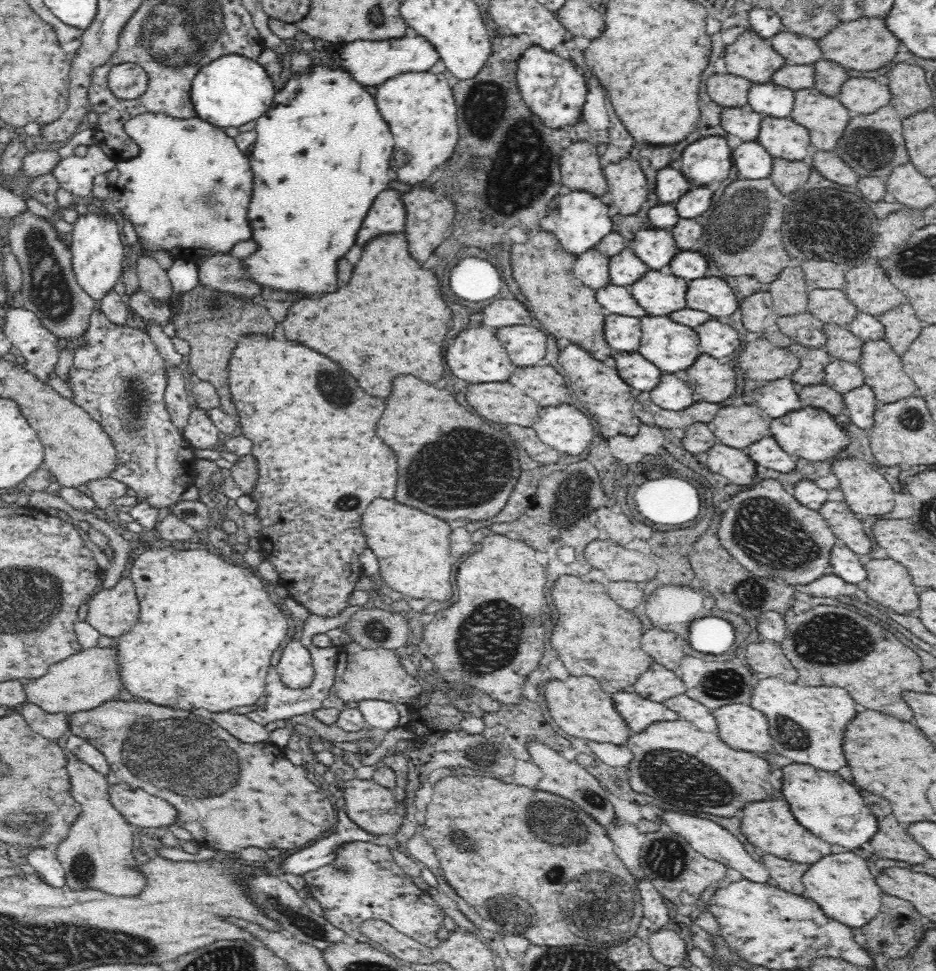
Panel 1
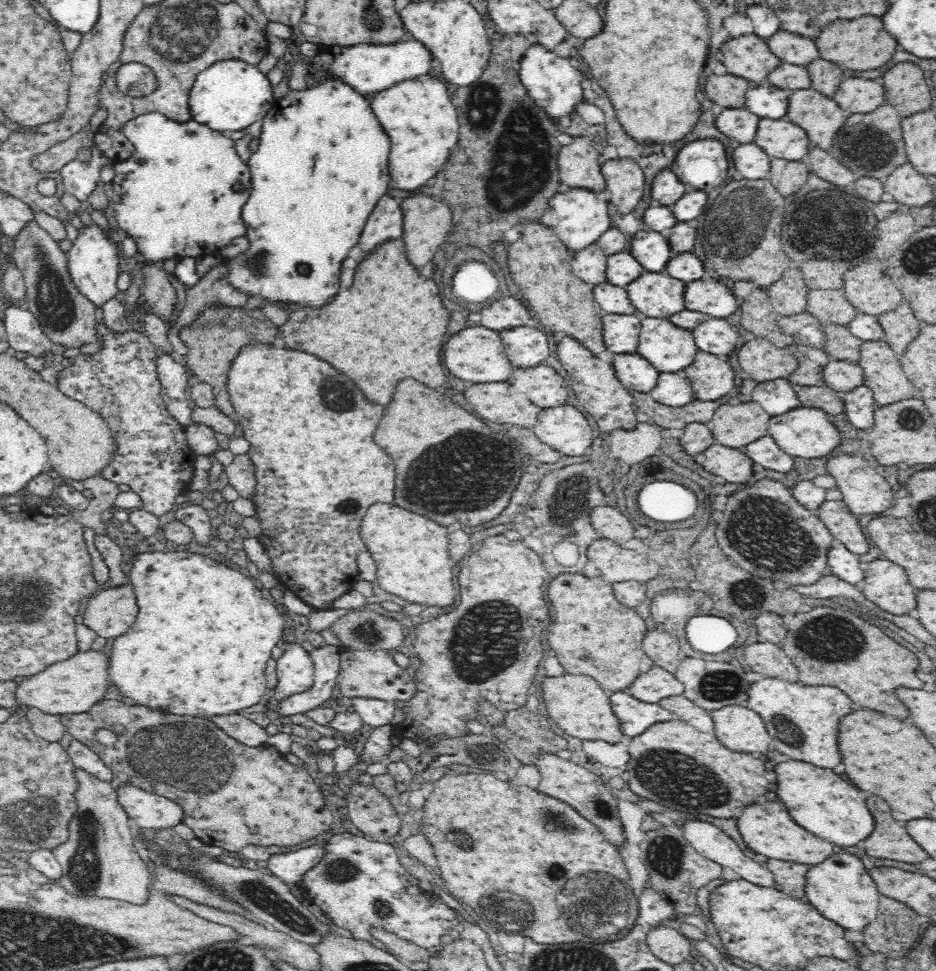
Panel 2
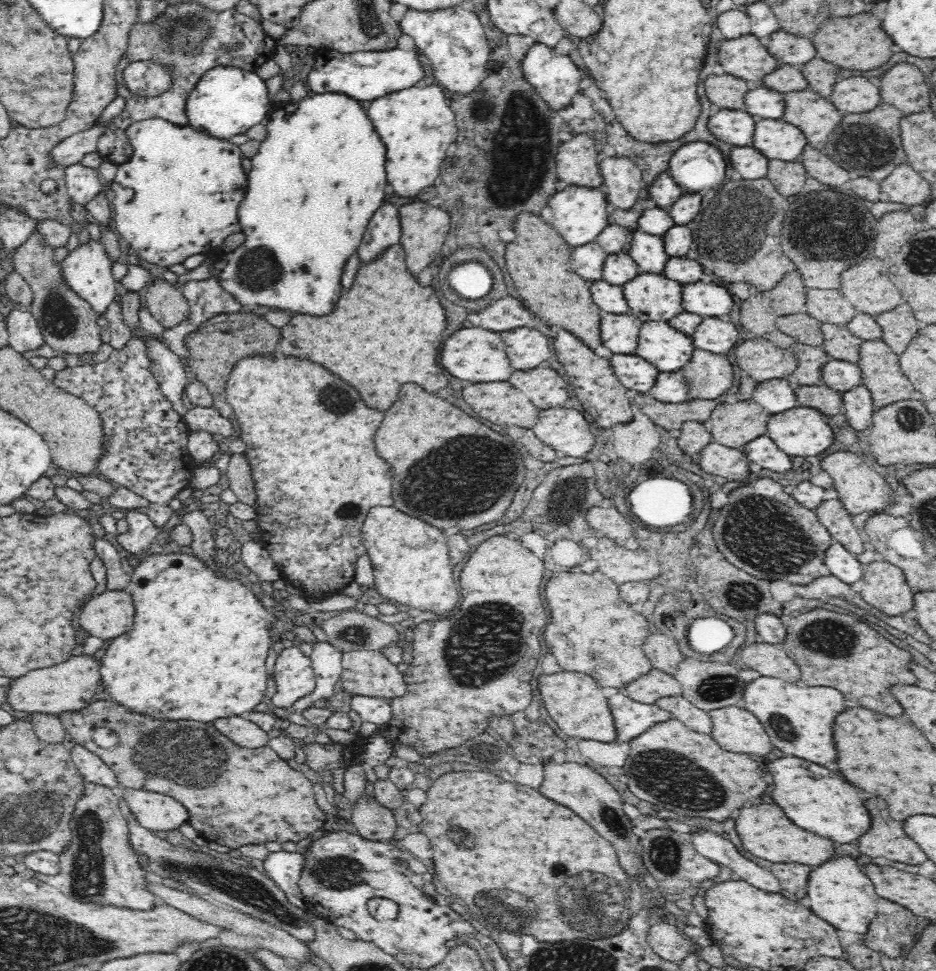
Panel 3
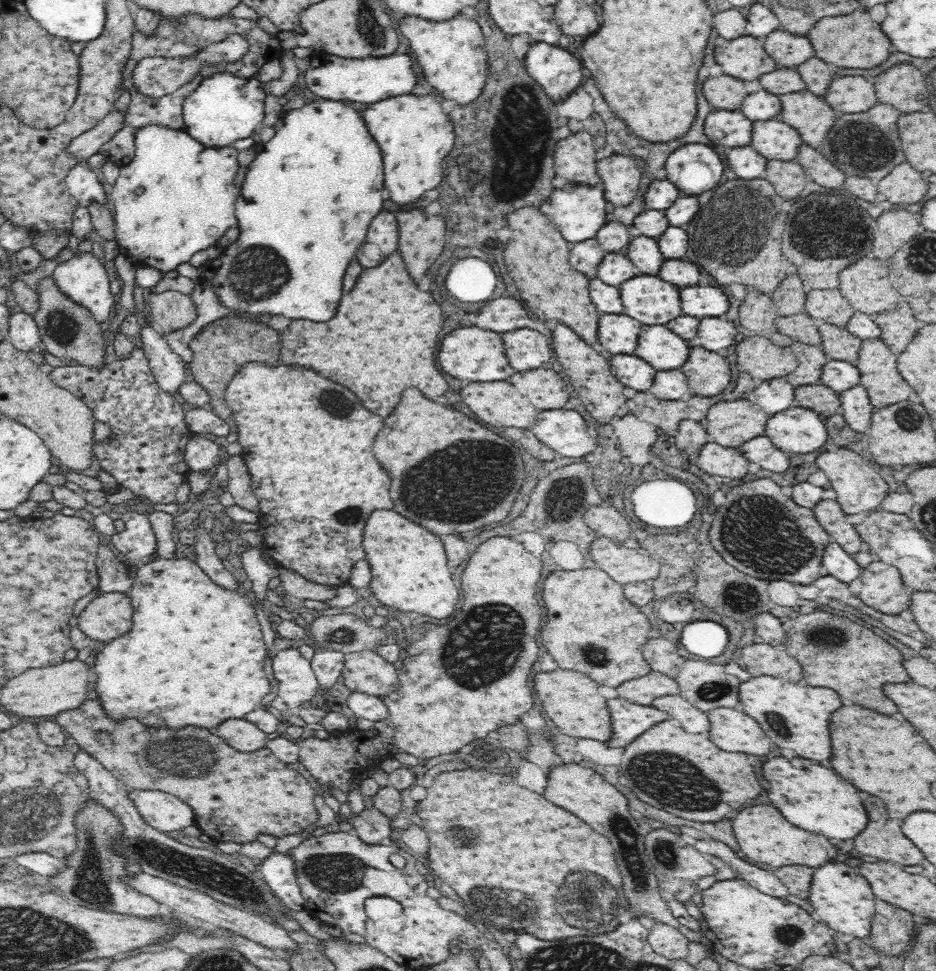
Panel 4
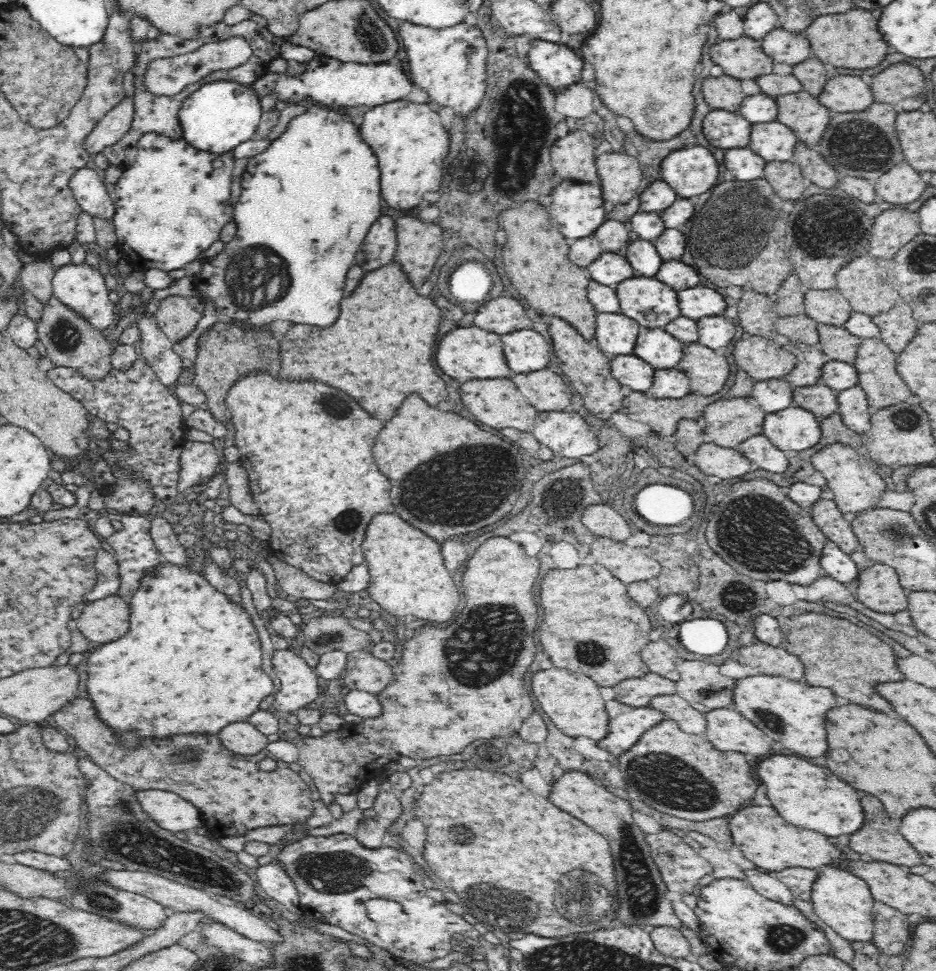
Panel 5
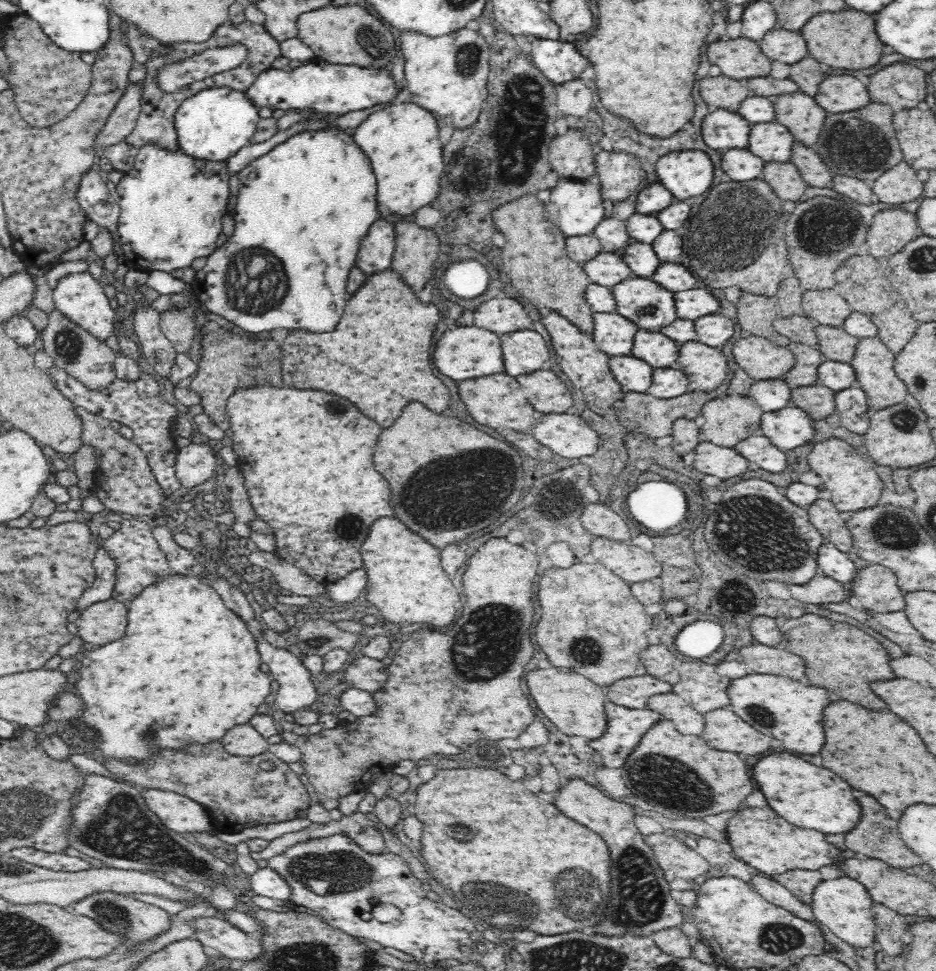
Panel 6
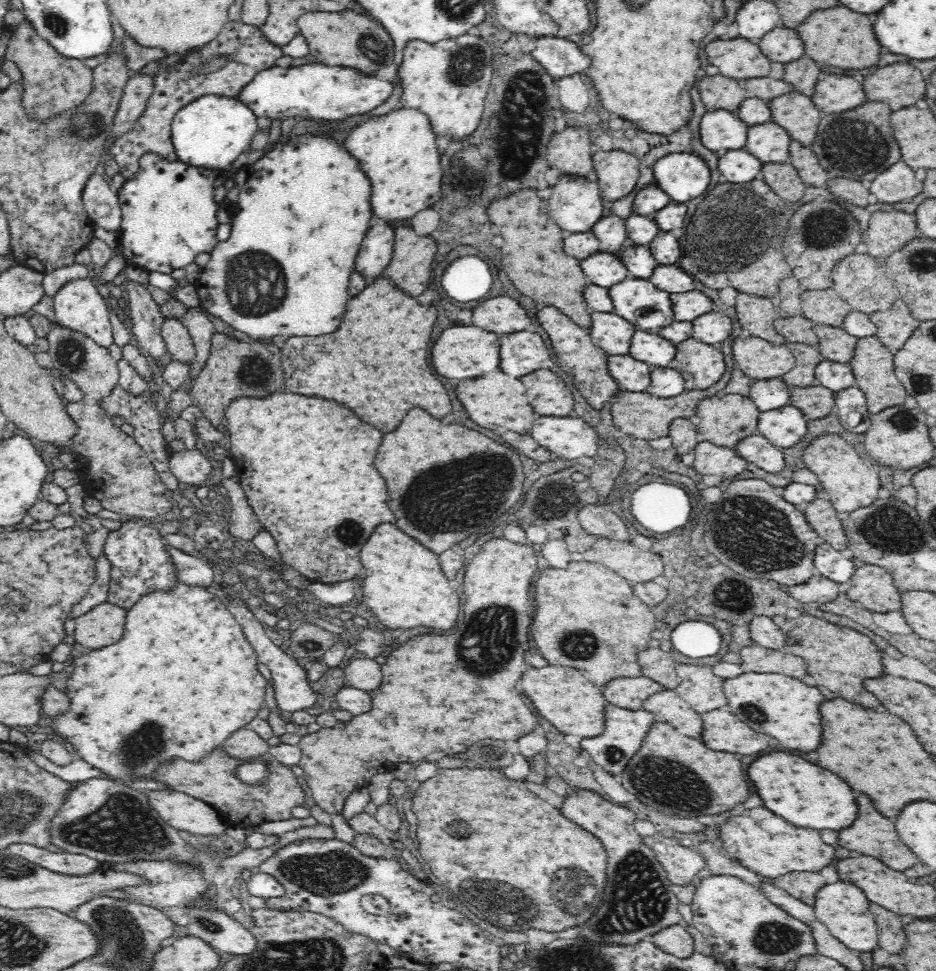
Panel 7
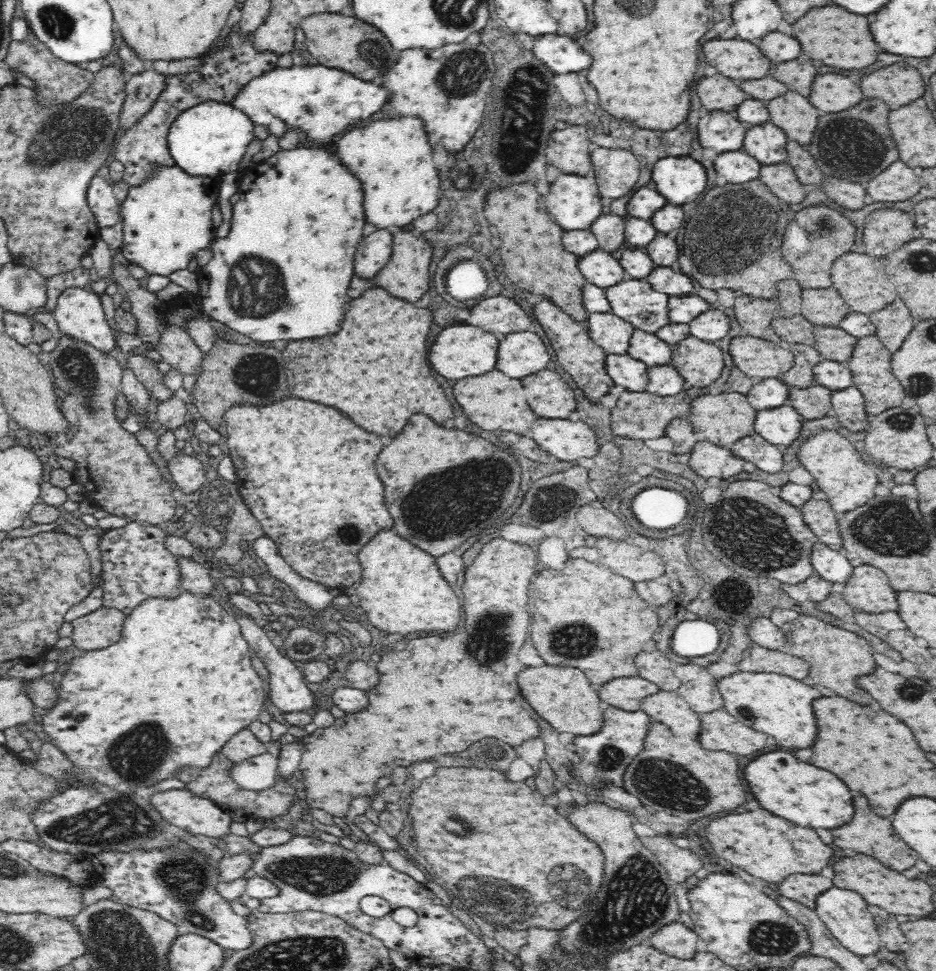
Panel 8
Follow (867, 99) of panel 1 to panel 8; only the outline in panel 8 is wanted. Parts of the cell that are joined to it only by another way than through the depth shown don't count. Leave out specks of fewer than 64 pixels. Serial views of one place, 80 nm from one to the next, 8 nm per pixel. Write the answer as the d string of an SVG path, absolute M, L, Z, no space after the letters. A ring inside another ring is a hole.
M826 74L814 82L814 94L812 94L810 102L820 106L818 110L824 110L824 112L842 112L842 110L852 108L858 102L862 102L862 98L864 96L862 96L860 86L856 82L852 82L848 76Z

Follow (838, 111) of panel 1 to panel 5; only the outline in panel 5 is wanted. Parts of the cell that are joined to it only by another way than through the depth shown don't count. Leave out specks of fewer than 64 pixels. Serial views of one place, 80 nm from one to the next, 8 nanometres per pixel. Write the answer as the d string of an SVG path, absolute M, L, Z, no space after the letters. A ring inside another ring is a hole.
M796 92L780 96L778 100L778 120L788 125L798 138L809 147L816 149L834 112L820 104L820 100L808 92Z

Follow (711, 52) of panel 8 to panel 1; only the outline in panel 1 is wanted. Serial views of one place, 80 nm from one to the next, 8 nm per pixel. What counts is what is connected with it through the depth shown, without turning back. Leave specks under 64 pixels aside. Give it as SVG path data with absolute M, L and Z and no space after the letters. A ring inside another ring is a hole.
M752 30L726 48L728 72L754 82L770 82L772 74L784 66L784 57L774 50L771 38L761 38Z

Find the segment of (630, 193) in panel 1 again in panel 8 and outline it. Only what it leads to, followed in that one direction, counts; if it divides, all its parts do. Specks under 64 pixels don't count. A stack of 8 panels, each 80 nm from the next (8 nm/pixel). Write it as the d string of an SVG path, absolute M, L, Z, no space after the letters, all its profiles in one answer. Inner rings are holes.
M598 147L591 152L591 161L601 196L618 199L634 190L640 163L633 152Z

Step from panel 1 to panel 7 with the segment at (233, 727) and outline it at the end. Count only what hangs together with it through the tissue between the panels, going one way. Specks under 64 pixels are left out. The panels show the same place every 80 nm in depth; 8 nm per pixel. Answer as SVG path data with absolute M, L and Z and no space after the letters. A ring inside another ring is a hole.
M246 726L232 732L226 740L223 740L222 745L231 757L249 760L264 754L269 749L266 741Z

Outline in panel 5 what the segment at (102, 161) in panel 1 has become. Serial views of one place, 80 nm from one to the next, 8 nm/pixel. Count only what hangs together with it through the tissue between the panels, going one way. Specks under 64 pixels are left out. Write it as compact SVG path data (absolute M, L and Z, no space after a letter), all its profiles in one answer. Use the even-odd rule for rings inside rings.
M80 167L72 173L68 186L82 210L91 216L114 218L115 206L106 190L106 184L95 169Z

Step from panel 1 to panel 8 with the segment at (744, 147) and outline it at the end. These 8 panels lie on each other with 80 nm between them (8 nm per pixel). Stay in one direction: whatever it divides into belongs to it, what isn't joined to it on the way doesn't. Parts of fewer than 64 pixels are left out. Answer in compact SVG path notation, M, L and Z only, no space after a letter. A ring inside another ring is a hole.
M740 150L720 154L714 161L716 172L720 172L732 184L742 184L758 179L762 165L756 158Z

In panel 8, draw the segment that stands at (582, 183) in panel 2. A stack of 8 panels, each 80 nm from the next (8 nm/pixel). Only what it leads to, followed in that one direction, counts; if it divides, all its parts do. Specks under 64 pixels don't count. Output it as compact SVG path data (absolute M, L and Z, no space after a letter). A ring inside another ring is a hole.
M566 126L550 134L548 162L564 174L585 176L592 166L590 140L584 126Z

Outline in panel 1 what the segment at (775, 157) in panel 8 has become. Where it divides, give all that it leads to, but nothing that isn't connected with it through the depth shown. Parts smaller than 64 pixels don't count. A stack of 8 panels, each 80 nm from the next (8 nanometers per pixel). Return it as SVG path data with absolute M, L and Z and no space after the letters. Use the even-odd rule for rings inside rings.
M764 117L757 141L773 157L801 161L812 151L809 130L790 118Z

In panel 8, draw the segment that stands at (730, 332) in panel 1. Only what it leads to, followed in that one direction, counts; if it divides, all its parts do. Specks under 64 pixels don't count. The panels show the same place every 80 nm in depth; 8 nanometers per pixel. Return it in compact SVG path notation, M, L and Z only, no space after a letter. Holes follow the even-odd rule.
M711 308L692 320L689 327L692 336L717 344L730 332L730 320L722 308Z

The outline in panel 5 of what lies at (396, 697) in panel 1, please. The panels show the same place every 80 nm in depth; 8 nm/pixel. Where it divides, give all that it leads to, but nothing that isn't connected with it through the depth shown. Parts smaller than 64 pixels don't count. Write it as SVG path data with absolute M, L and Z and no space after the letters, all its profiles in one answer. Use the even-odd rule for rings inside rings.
M369 650L347 653L347 663L342 677L350 690L378 694L394 682L393 666L374 656Z

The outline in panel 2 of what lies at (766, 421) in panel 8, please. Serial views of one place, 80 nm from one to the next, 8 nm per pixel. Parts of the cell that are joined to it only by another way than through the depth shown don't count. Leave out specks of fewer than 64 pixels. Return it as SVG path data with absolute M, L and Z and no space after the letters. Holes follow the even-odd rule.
M800 406L784 414L773 416L769 428L769 435L776 441L778 447L794 458L822 458L832 454L836 446L840 446L842 442L842 434L832 423L831 416L816 407Z

